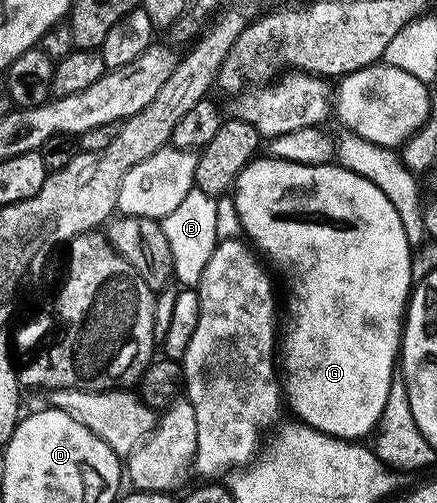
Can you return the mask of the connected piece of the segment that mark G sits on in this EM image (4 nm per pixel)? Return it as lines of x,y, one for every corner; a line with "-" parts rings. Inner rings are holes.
261,155
256,159
249,162
245,169
238,175
235,182
235,188
232,190
233,205
237,208
237,217
241,220
241,229
246,233
244,236
248,238
250,242
259,250
260,256
264,258
266,262
274,270
275,268
281,272
281,277
285,280
285,297
283,293
283,332
279,337
279,377
283,382
283,393
287,398
287,405
293,408
293,413
298,422
302,425
309,425
315,431
327,434
328,437
340,437
342,441
357,441
358,439
365,439
365,436
369,432
372,434
374,430
378,428
381,416
383,415
384,407
387,404
388,395
391,392
392,381
395,376
395,370
399,365
399,354
401,352
401,331
403,328
403,322
405,320
405,310
409,304
409,295
415,284
415,276
413,277
413,257
411,254
411,248
407,241
407,235
404,234
402,220
399,219
399,214
395,211
395,208
391,205
386,195
383,195
383,191
375,185
375,183
369,182
361,175
352,173
349,169
345,169
344,166
338,163
328,163
324,165
304,165
303,163
284,161
281,158
272,157
270,155

